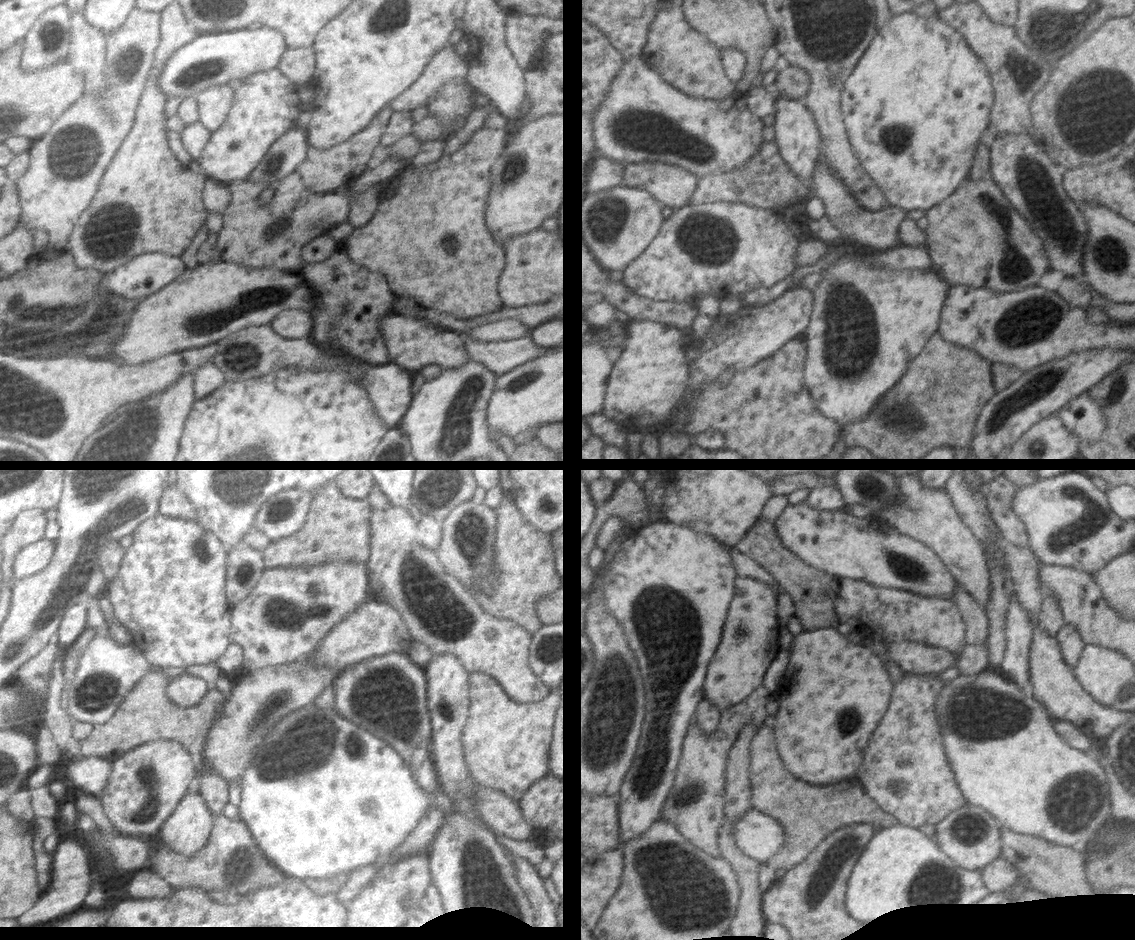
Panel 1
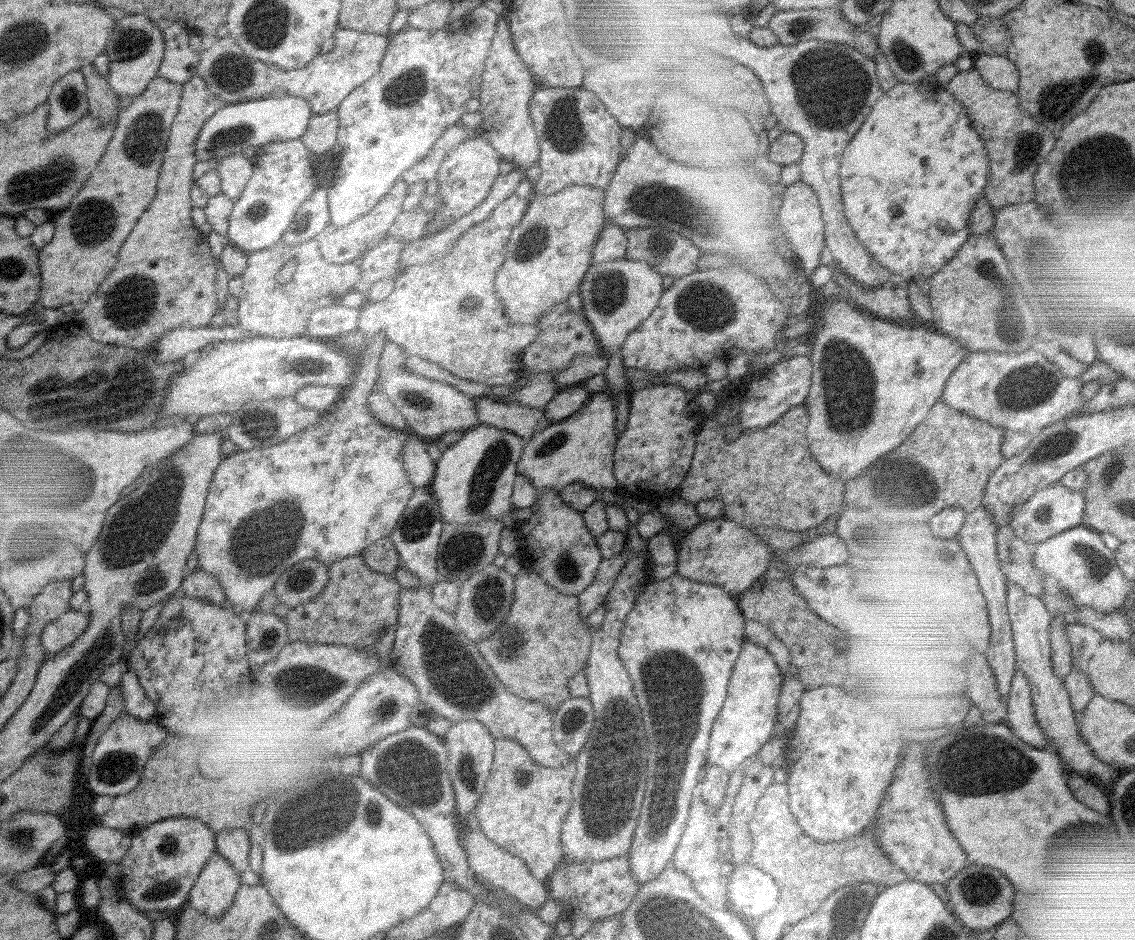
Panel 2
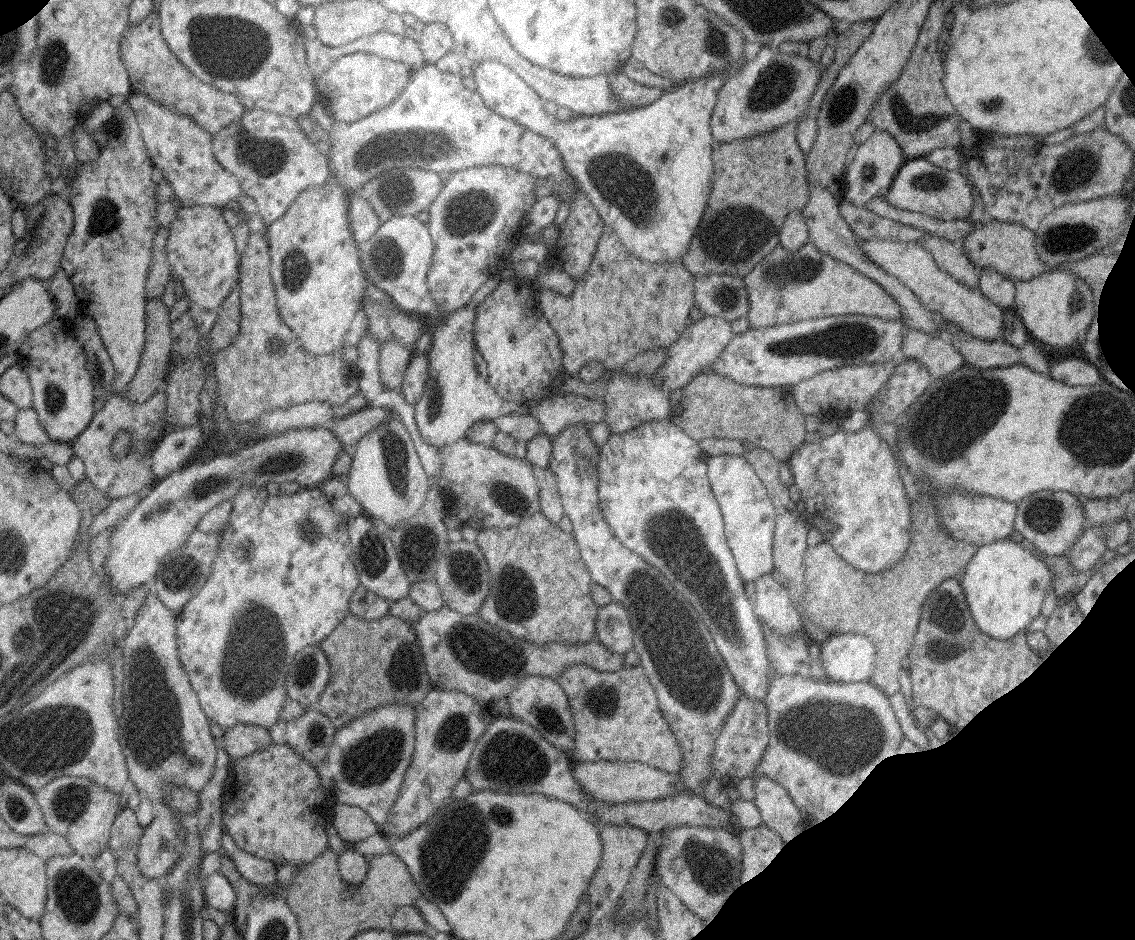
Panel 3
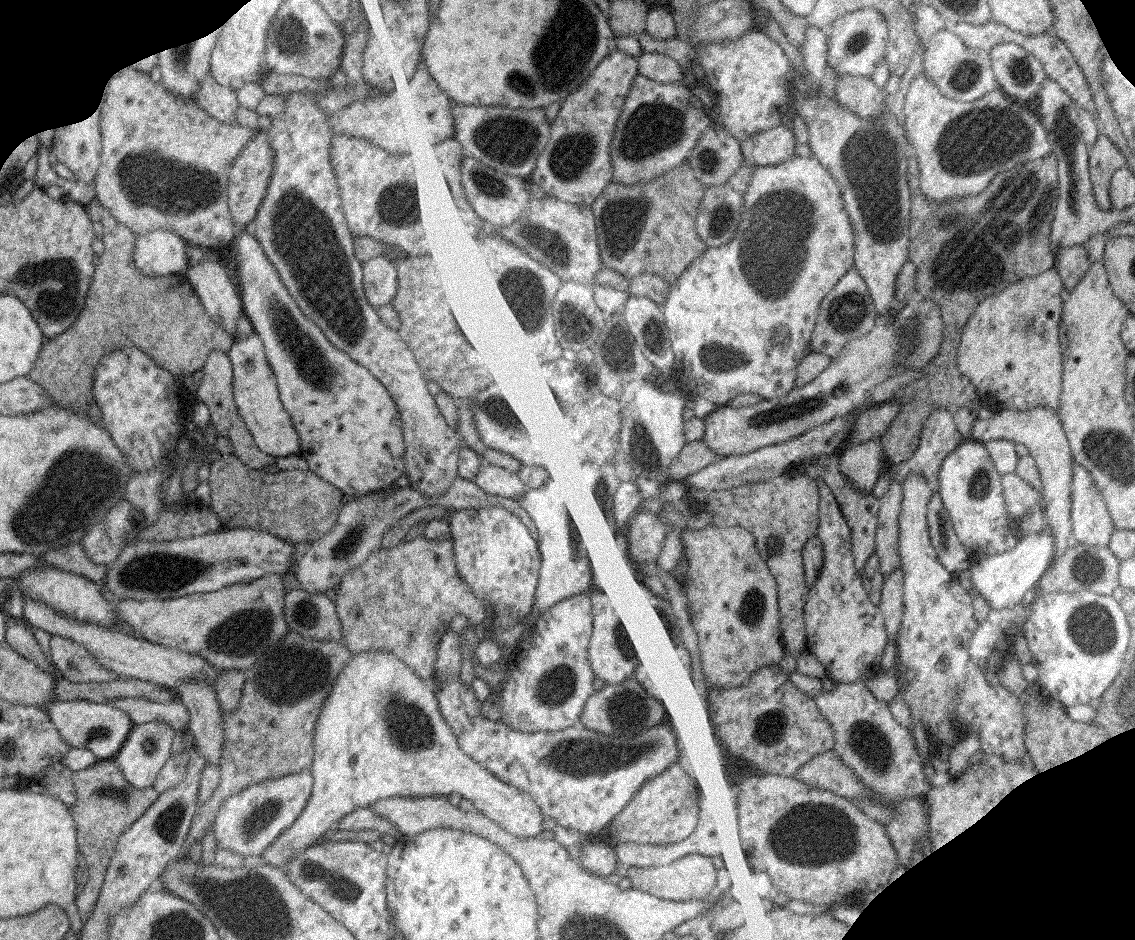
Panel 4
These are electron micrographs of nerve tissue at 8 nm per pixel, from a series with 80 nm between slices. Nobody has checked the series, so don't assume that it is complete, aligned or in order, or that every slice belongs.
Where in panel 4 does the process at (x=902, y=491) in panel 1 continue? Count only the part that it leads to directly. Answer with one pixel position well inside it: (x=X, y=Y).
(x=234, y=627)

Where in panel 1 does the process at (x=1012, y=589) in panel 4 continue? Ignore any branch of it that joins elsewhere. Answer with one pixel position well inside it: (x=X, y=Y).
(x=211, y=60)

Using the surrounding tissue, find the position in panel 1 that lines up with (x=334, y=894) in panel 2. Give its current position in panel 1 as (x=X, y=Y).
(x=311, y=821)

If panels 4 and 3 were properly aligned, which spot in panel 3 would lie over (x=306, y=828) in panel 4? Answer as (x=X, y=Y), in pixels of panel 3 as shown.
(x=714, y=83)

